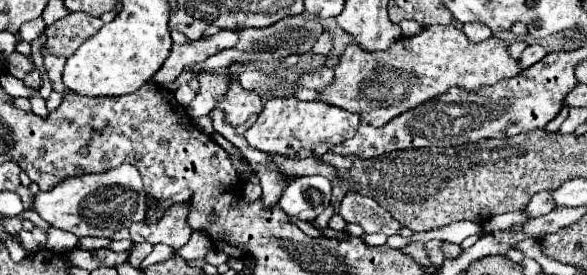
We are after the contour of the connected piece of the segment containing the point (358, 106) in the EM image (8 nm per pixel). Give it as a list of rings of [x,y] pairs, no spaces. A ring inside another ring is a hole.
[[[454,24],[448,26],[426,26],[418,36],[412,38],[400,38],[394,44],[390,44],[390,48],[386,52],[376,50],[376,52],[368,52],[362,50],[356,42],[346,44],[342,56],[338,56],[336,64],[334,64],[334,80],[318,90],[322,102],[328,104],[336,104],[342,108],[348,108],[352,112],[358,112],[360,116],[364,116],[366,124],[372,126],[384,126],[386,122],[390,122],[394,116],[412,110],[432,98],[438,98],[440,94],[446,94],[450,88],[464,88],[464,90],[478,90],[482,86],[492,86],[502,78],[508,76],[516,76],[522,68],[520,68],[520,60],[512,58],[508,52],[508,42],[490,36],[484,42],[470,42],[466,38],[466,34],[462,30],[458,30]]]

